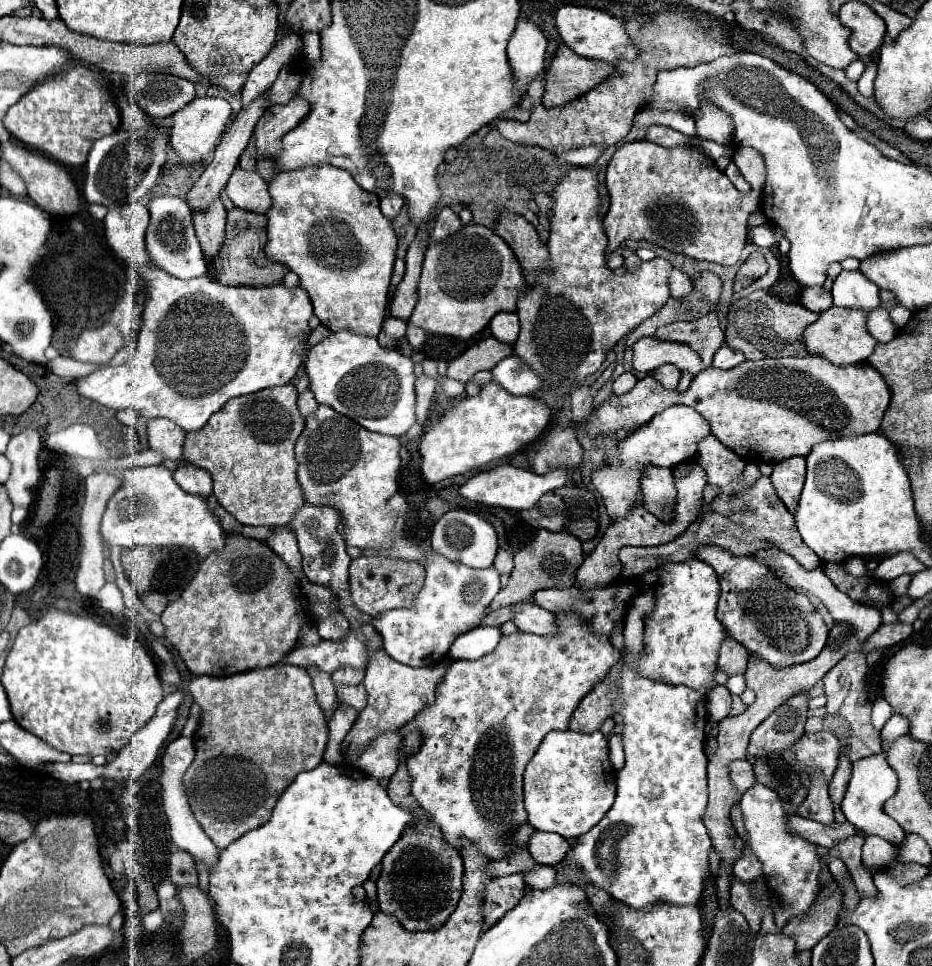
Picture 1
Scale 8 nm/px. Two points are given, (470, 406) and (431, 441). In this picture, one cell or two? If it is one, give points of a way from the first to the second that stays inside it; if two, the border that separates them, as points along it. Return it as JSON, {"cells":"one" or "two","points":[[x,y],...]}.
{"cells":"one","points":[[452,419]]}

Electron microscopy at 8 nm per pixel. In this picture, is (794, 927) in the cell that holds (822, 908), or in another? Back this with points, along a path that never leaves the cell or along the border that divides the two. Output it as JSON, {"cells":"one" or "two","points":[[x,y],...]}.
{"cells":"one","points":[[796,928]]}

